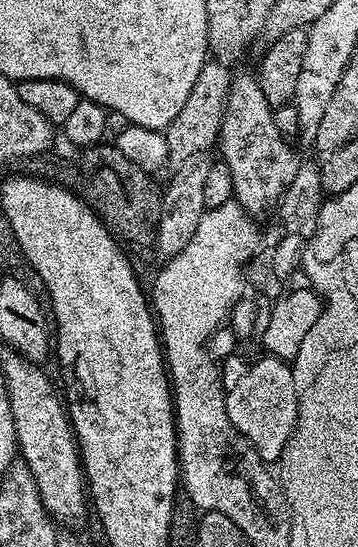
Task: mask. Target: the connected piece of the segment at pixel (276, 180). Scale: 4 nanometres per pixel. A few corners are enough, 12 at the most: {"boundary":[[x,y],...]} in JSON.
{"boundary":[[237,74],[218,150],[236,202],[277,206],[302,164],[255,77]]}

